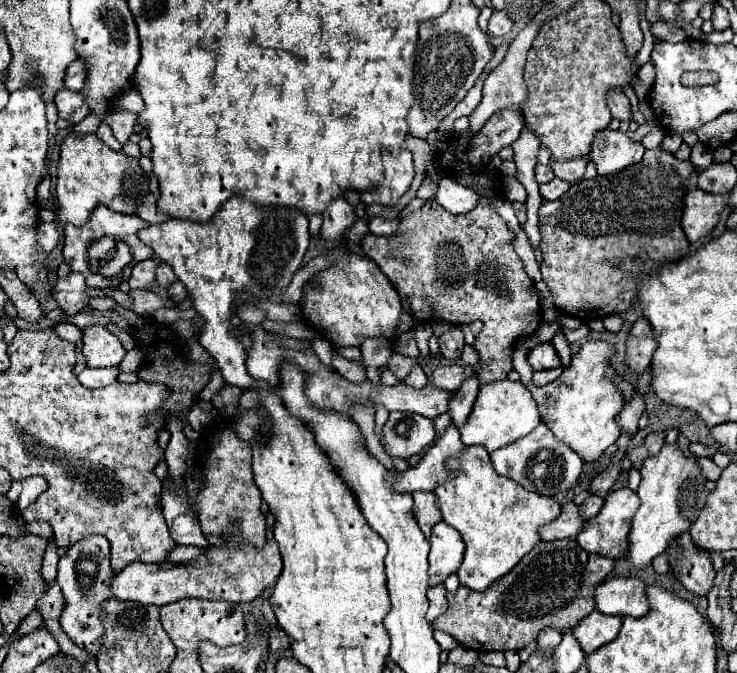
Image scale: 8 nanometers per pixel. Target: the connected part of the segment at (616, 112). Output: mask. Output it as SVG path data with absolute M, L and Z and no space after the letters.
M611 90L607 94L607 106L613 114L613 118L617 120L629 120L629 114L631 114L631 106L629 106L629 98L621 92L621 90Z

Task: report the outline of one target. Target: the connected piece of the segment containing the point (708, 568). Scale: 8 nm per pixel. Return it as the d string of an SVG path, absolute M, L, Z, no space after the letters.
M689 532L679 536L679 544L683 548L683 552L679 556L679 566L677 566L679 580L689 592L703 598L713 588L713 580L715 580L713 562L709 560L709 556L705 552L697 550Z

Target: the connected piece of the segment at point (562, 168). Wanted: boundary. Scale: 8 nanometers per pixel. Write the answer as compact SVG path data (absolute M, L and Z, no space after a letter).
M575 158L575 160L567 160L567 162L551 160L549 166L551 166L551 170L555 172L557 178L567 180L567 182L573 184L573 182L583 178L583 172L585 172L585 166L587 166L587 158Z

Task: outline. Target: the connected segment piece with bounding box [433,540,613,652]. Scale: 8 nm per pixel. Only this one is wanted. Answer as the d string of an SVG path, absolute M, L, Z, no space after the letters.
M555 540L555 542L541 542L535 546L527 556L521 558L521 562L503 578L495 580L485 592L475 592L465 586L459 586L457 592L447 594L449 608L435 620L433 628L451 634L461 646L471 648L475 652L505 652L505 650L521 650L529 642L533 642L543 626L553 626L561 632L565 632L569 626L575 626L579 620L583 620L587 614L595 608L595 588L607 578L607 574L613 570L613 560L585 552L579 548L577 540Z

